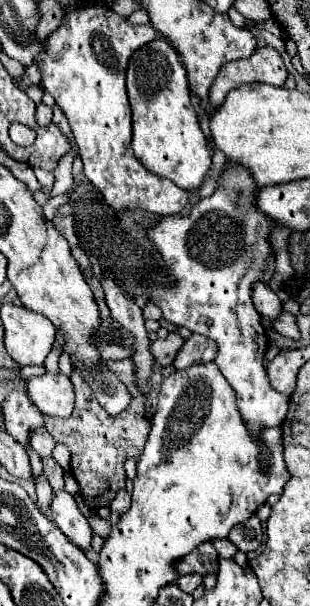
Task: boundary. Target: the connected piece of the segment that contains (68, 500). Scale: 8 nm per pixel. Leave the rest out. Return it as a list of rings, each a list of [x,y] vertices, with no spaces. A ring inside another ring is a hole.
[[[67,491],[55,493],[49,511],[51,511],[51,519],[55,521],[55,525],[63,531],[63,535],[71,543],[75,543],[83,551],[91,549],[93,531],[91,531],[87,519],[81,515],[73,495],[69,495]]]

